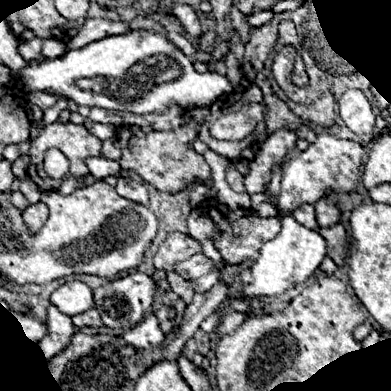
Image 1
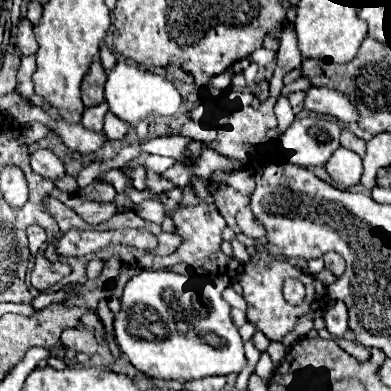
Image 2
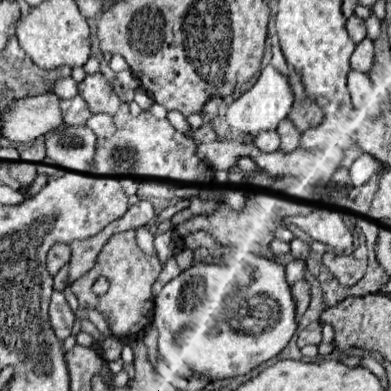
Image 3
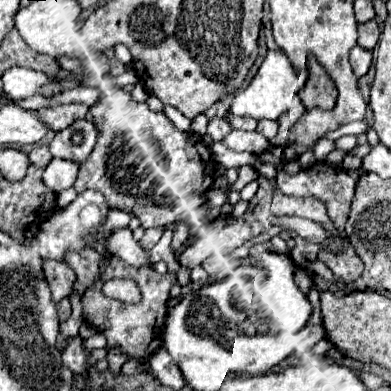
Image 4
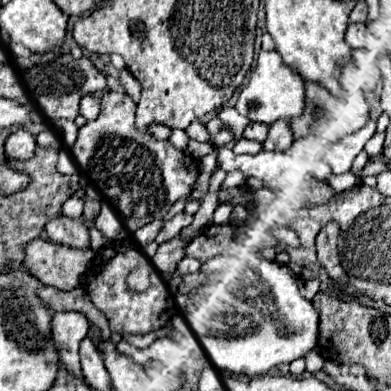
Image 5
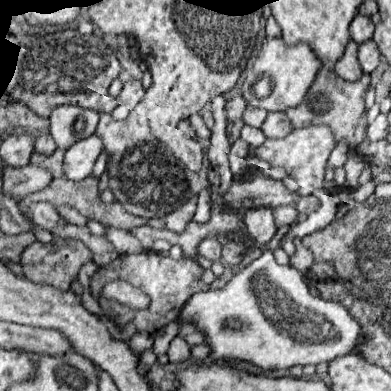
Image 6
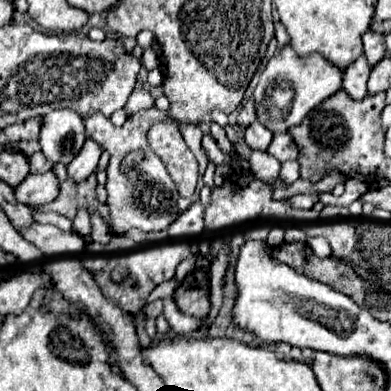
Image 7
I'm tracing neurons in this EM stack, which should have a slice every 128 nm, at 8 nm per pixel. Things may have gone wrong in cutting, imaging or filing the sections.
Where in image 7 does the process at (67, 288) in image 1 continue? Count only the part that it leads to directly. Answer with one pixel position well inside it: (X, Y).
(86, 163)

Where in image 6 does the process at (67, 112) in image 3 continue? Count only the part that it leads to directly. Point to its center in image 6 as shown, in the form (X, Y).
(78, 68)

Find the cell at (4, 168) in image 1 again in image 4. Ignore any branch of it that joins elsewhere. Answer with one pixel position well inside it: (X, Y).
(75, 358)

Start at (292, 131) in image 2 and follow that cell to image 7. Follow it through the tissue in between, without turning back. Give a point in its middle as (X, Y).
(62, 134)

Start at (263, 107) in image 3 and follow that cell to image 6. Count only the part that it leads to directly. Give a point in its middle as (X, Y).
(293, 69)

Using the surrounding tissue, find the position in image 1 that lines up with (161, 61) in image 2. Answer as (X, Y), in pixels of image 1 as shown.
(292, 294)

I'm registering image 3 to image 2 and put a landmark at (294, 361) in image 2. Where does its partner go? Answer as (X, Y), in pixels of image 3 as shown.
(94, 359)

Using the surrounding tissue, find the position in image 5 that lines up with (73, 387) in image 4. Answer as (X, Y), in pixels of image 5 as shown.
(78, 373)

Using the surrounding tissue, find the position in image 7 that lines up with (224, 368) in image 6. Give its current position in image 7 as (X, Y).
(215, 352)

